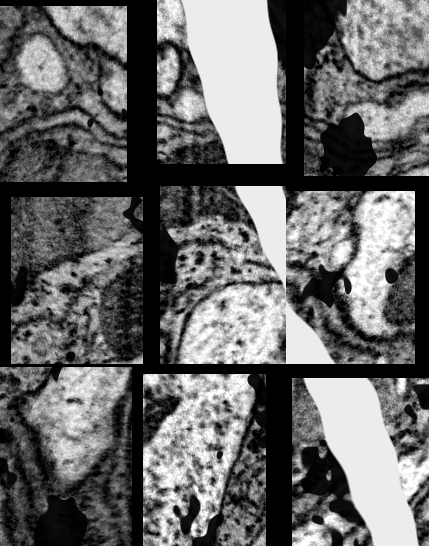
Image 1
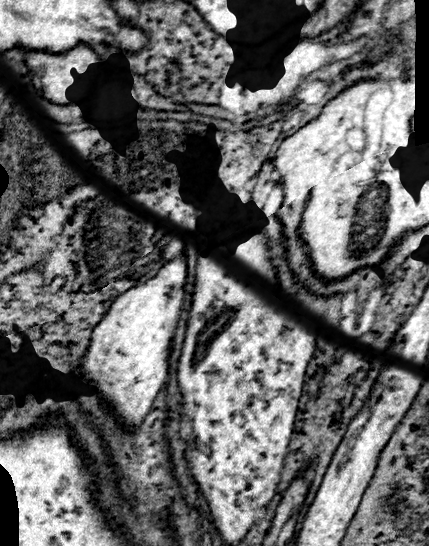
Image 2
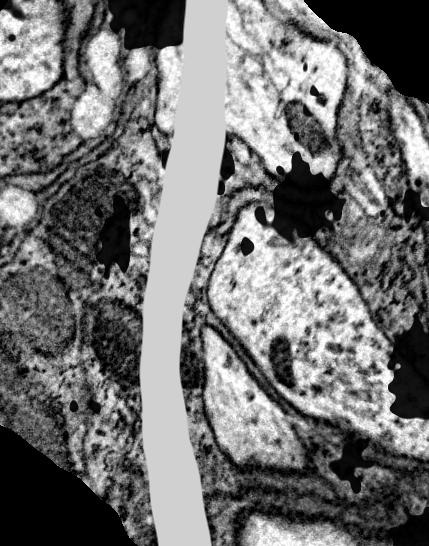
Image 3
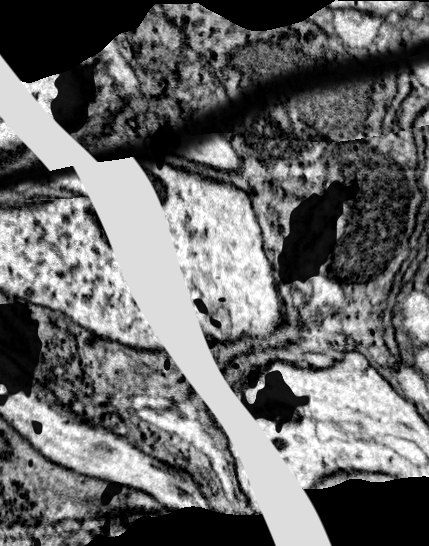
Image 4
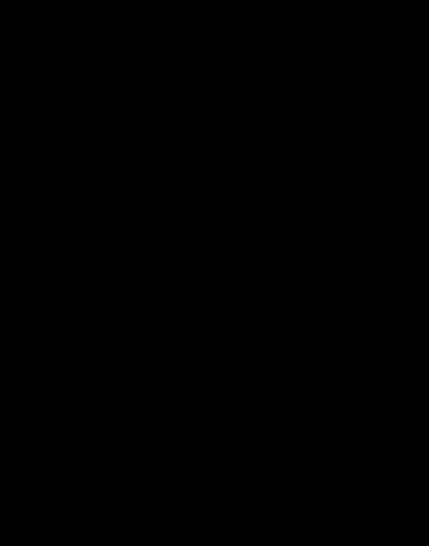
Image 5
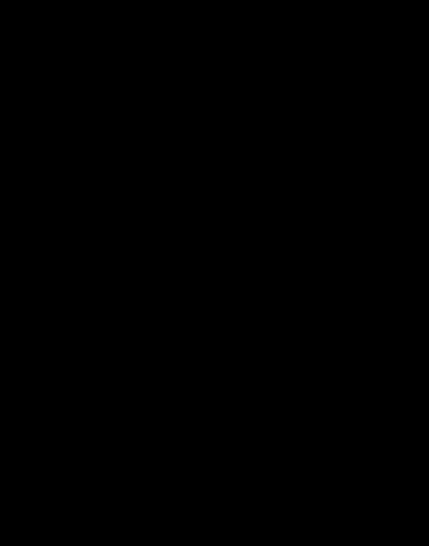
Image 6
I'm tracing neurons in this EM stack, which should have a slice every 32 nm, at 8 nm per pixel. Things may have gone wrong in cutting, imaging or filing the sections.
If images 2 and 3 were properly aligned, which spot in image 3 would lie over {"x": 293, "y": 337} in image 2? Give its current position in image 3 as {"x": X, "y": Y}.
{"x": 341, "y": 316}

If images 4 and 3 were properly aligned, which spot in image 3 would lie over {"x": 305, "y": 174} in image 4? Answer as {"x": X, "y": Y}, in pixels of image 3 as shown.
{"x": 115, "y": 278}

